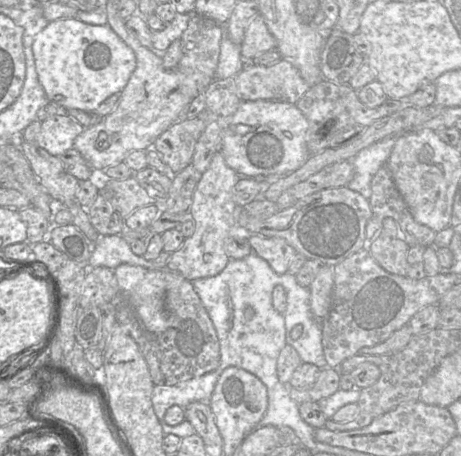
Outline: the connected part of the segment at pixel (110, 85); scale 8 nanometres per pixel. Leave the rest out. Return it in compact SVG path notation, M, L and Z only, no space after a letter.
M77 18L49 22L35 36L32 51L38 79L47 99L66 109L95 112L108 97L122 92L136 68L134 51L109 25L90 25Z

